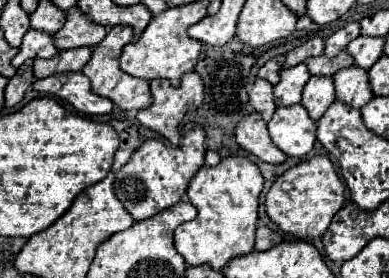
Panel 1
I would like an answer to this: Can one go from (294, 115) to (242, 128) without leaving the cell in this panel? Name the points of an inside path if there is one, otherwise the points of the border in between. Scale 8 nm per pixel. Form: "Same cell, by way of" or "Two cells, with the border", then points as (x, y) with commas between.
Two cells, with the border (267, 122), (270, 139), (287, 157)

